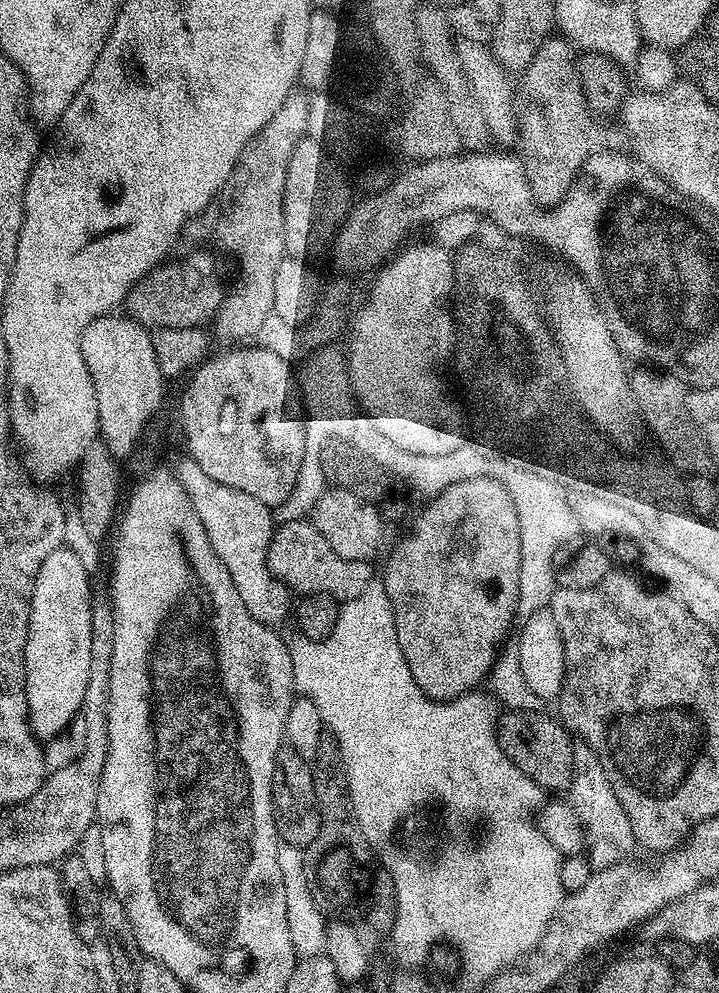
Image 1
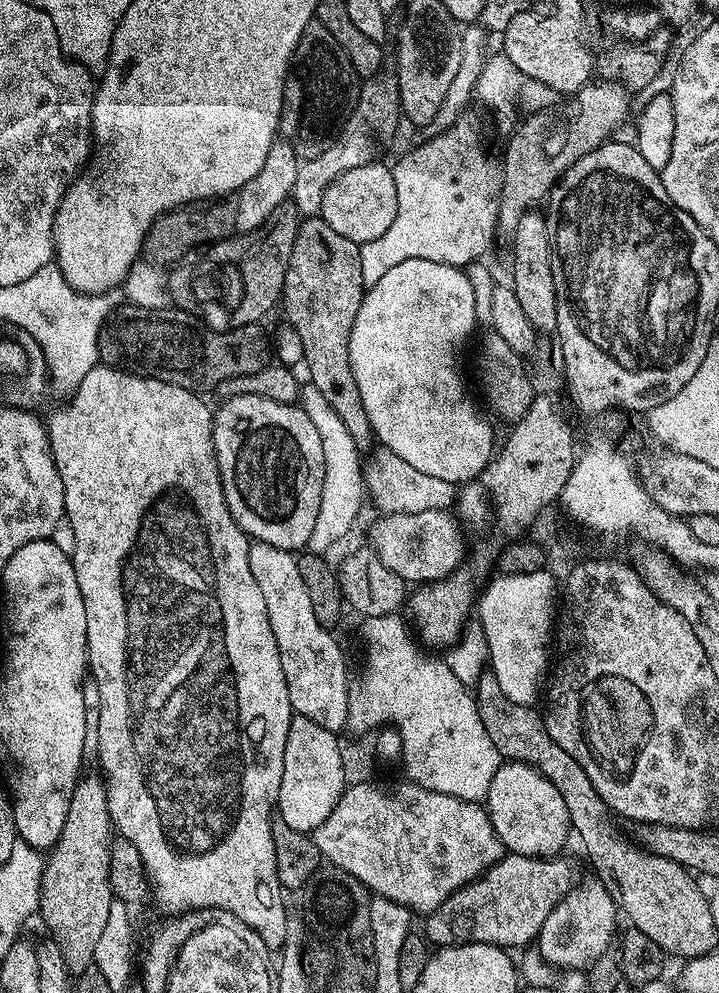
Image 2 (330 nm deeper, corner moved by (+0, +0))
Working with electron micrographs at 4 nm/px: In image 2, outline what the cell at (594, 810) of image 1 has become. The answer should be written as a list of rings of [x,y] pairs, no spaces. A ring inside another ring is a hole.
[[[584,884],[573,887],[562,902],[550,910],[539,936],[543,939],[545,956],[557,960],[560,968],[575,968],[586,959],[597,959],[609,951],[609,944],[616,929],[618,904],[613,893],[608,893],[600,884]]]

